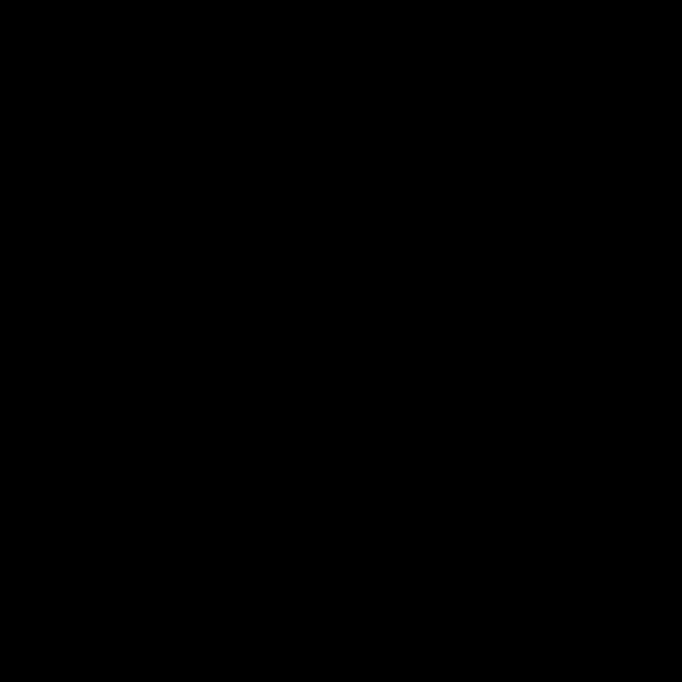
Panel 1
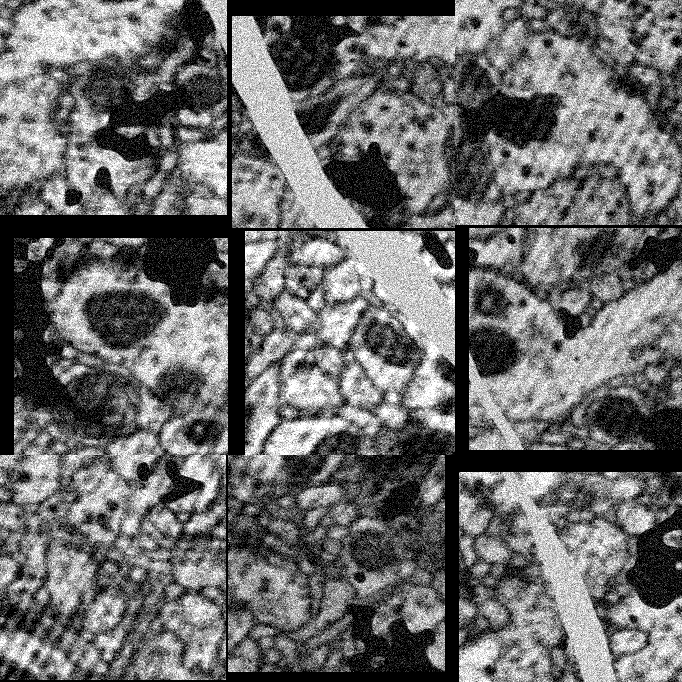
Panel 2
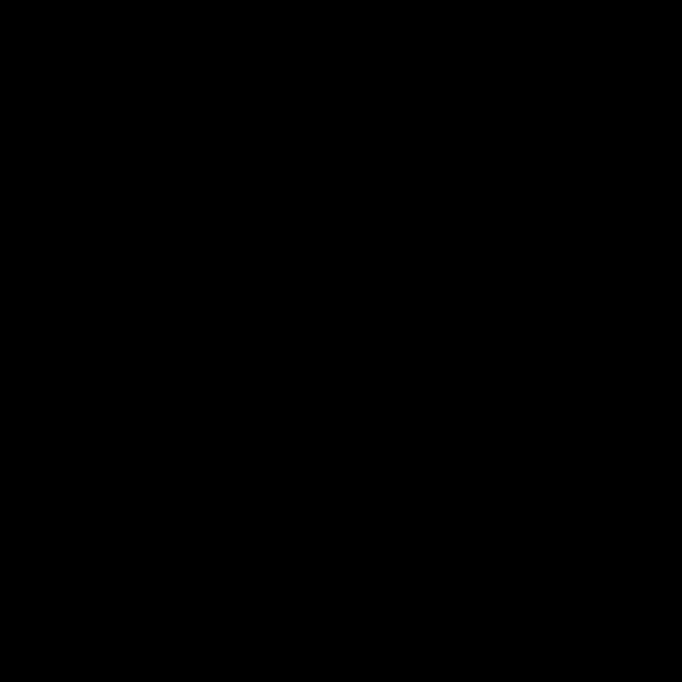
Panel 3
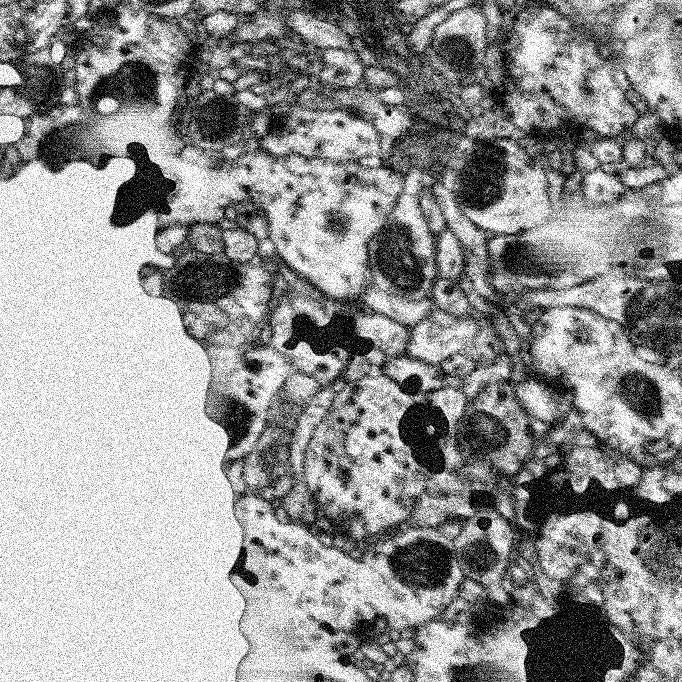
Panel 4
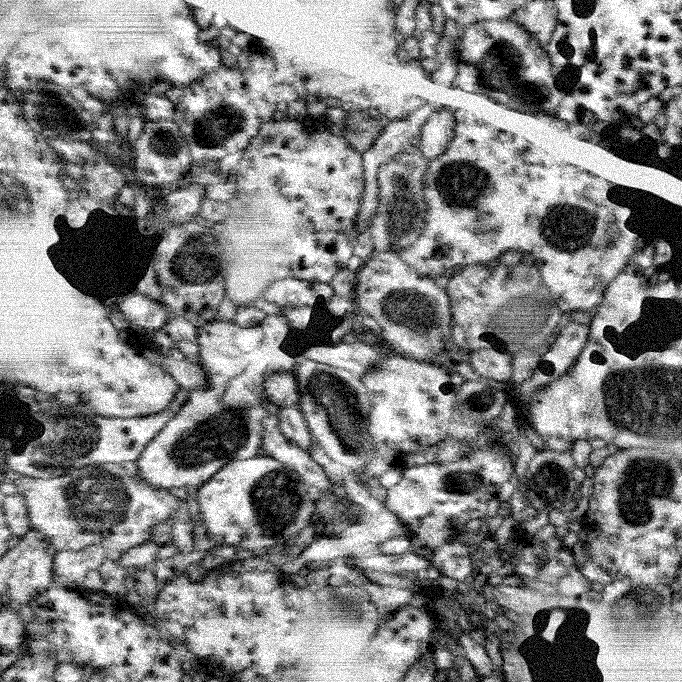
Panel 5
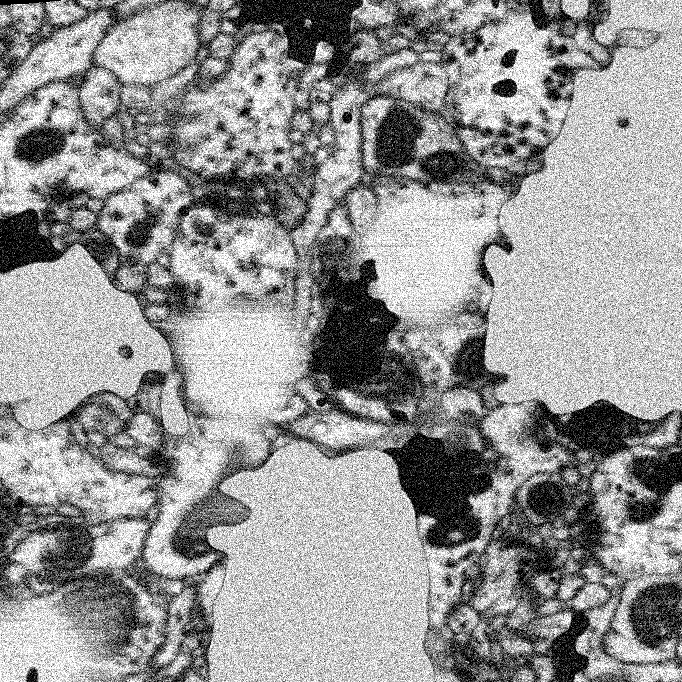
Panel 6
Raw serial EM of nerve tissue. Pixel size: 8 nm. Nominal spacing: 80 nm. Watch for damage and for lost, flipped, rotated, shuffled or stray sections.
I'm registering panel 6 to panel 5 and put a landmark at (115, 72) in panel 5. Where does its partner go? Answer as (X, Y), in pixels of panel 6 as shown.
(32, 196)

